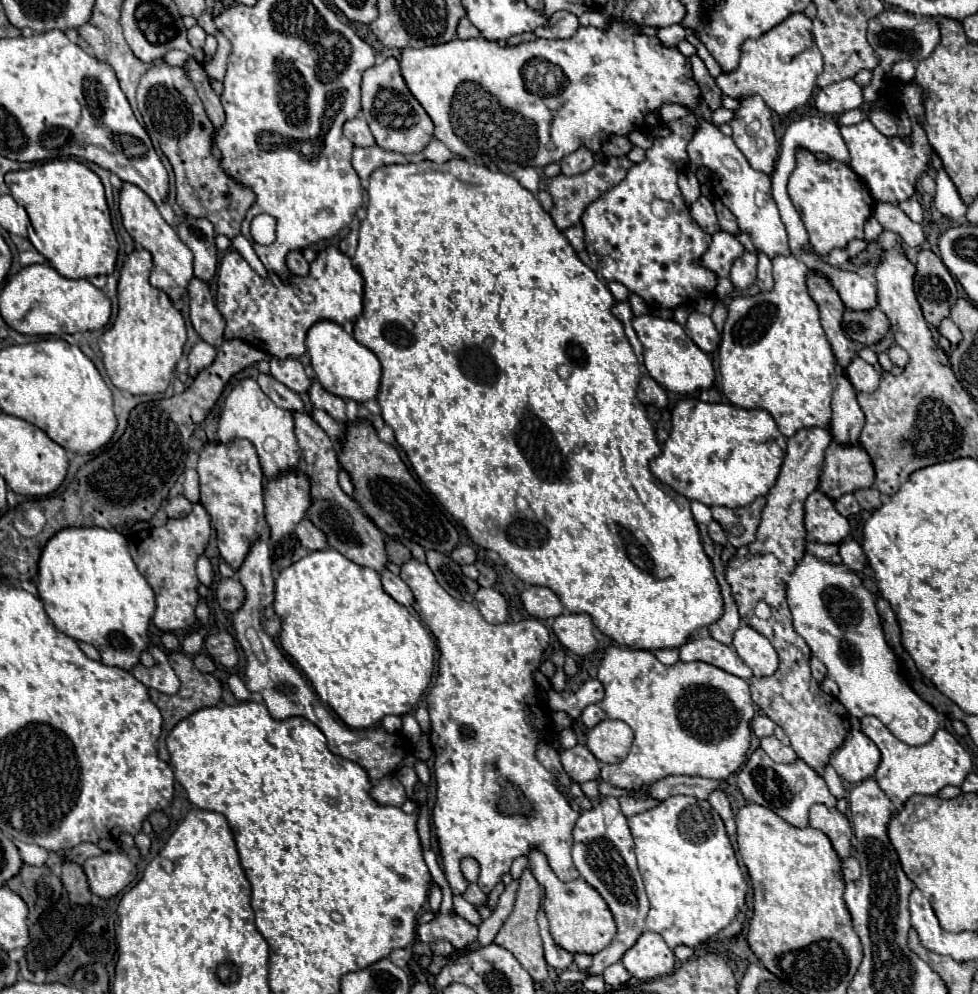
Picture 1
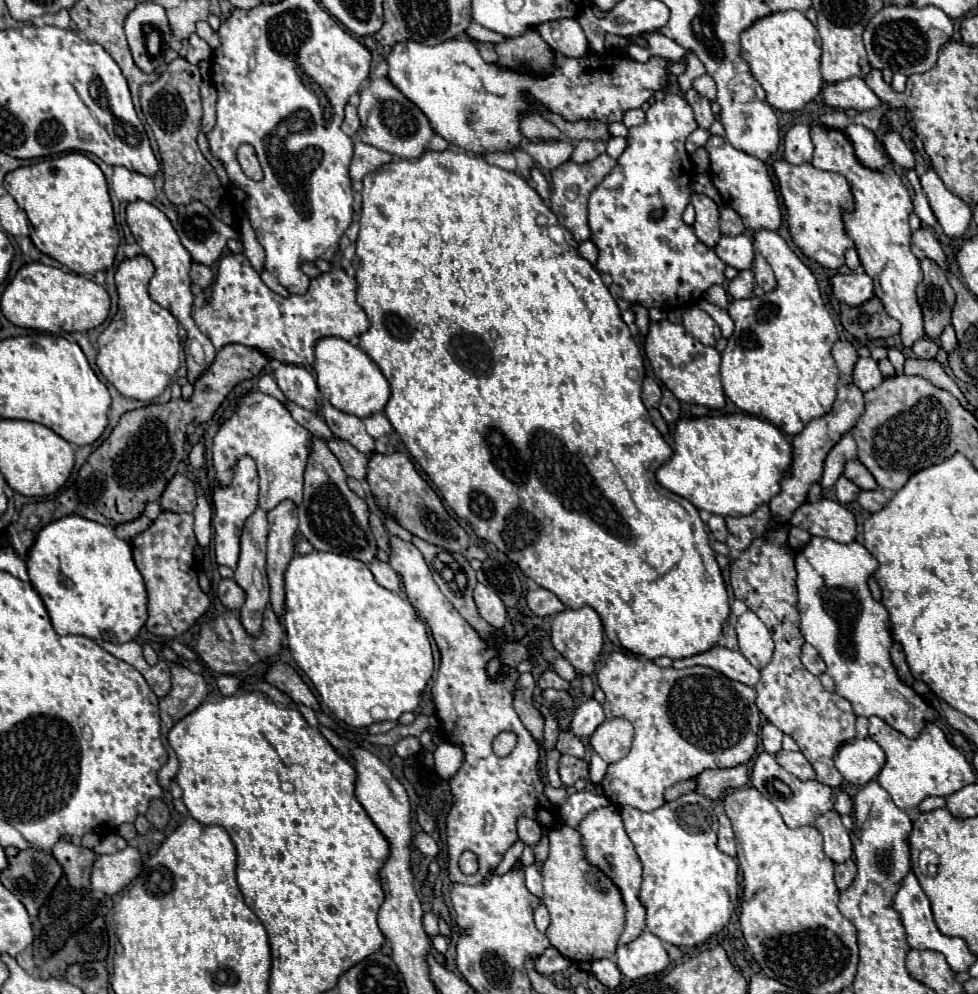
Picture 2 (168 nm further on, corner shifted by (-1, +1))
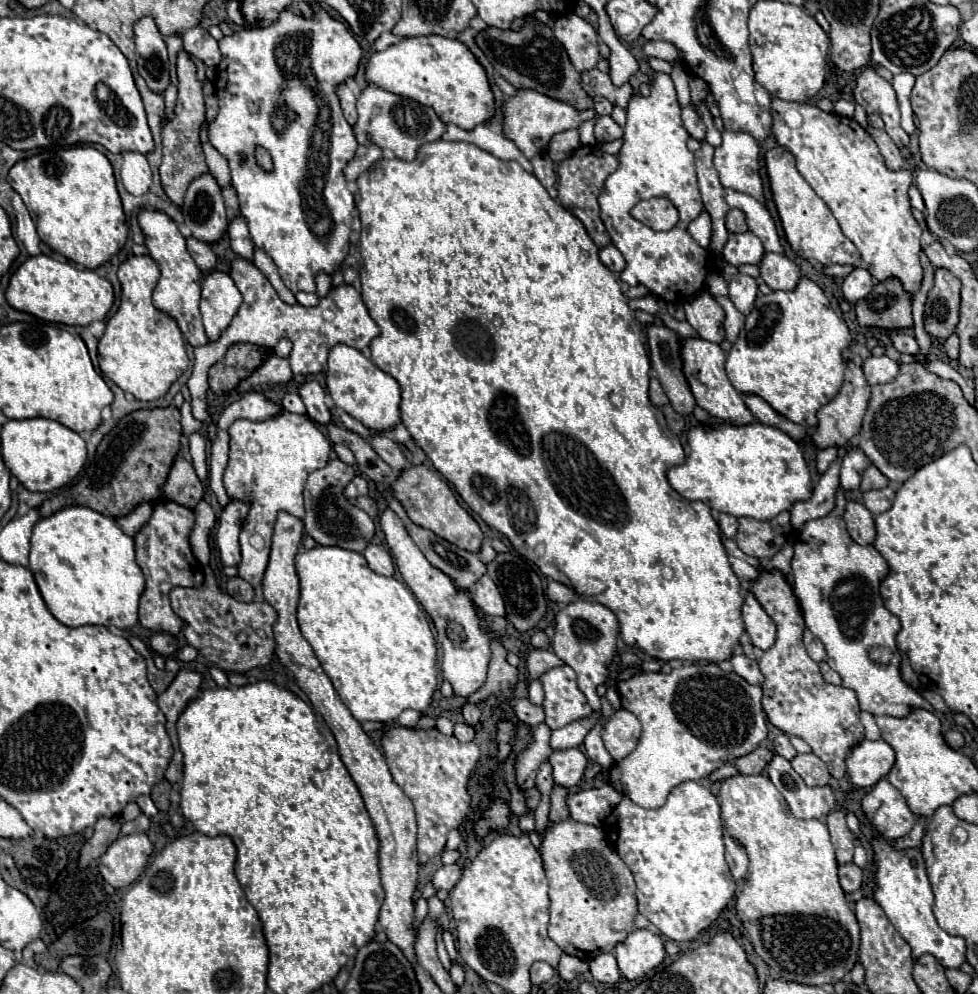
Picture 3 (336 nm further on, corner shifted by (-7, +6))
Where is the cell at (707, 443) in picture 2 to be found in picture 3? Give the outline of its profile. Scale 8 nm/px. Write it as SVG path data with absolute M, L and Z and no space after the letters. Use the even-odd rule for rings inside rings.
M721 422L715 426L693 426L687 434L687 444L691 448L683 464L673 466L667 472L669 484L687 500L701 500L717 512L727 512L735 518L749 516L755 520L769 520L783 510L791 510L793 502L807 500L811 496L811 476L805 464L799 444L779 430L777 426L767 426L763 422L751 422L735 426Z

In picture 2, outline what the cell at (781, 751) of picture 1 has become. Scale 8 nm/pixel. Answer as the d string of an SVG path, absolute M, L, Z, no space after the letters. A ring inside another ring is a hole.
M781 751L775 759L779 761L779 765L781 765L785 771L793 773L797 779L801 779L801 781L815 779L813 765L803 757L803 753L799 753L799 751L797 751L797 753L793 753L793 751Z

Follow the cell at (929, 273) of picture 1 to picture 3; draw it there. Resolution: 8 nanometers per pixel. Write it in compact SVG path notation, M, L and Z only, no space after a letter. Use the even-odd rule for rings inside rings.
M945 268L935 270L935 284L925 302L925 330L931 338L945 340L959 322L961 282Z

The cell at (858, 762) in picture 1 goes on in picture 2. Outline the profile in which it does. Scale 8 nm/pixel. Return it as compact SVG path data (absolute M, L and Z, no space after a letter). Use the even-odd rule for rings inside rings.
M871 737L847 741L835 757L835 767L845 777L845 781L859 787L877 777L883 765L885 753Z

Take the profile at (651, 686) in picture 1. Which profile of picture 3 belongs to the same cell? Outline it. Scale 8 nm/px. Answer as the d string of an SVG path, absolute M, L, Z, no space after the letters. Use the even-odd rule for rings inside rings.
M621 652L619 658L619 672L625 668L635 668L631 678L617 678L621 706L639 718L643 732L637 748L627 758L615 762L609 768L609 784L623 796L631 798L635 804L643 808L661 808L677 784L705 778L723 764L753 752L765 740L767 716L761 708L761 686L753 686L735 672L725 672L711 662L693 662L663 674L641 670L641 658L635 652Z

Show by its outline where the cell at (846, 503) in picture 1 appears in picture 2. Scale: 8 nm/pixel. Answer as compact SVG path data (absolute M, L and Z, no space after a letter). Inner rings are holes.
M841 475L839 479L837 479L837 483L835 483L835 495L837 495L837 499L841 501L841 503L851 503L851 501L855 501L857 499L857 495L859 495L859 487L853 483L853 481L849 481L845 475Z

